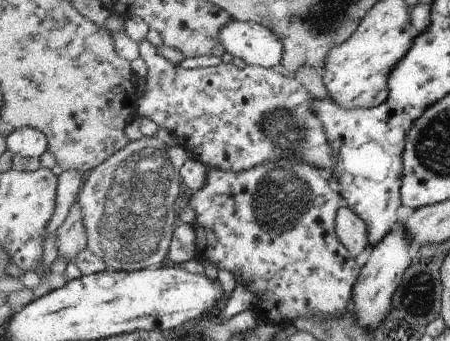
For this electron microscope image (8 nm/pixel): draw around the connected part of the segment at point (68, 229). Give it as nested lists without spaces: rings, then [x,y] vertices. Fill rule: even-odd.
[[[77,202],[71,210],[65,225],[62,225],[59,233],[59,255],[65,256],[70,261],[75,261],[80,253],[83,253],[90,245],[90,235],[86,223],[85,207]]]

